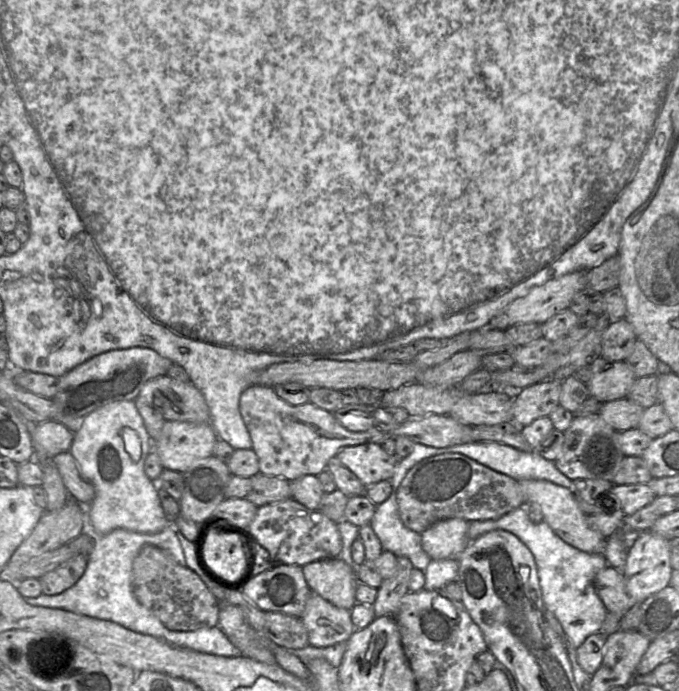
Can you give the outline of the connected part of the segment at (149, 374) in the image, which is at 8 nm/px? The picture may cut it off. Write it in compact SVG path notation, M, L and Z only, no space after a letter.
M142 347L116 349L94 356L59 378L58 390L51 399L56 406L56 419L84 419L104 405L134 401L146 382L165 375L172 364L171 360L156 351Z

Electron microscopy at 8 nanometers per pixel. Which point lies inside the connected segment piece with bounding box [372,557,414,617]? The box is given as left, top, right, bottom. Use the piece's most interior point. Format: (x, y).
(389, 595)

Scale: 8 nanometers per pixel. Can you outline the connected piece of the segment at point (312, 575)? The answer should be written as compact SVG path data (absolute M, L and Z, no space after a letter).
M339 558L323 559L302 567L312 592L339 608L351 610L357 603L356 569Z

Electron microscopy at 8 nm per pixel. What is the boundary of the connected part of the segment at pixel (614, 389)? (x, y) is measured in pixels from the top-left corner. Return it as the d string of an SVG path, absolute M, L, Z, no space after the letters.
M603 357L591 365L591 378L585 385L589 396L601 403L626 398L637 378L625 361L611 361Z

